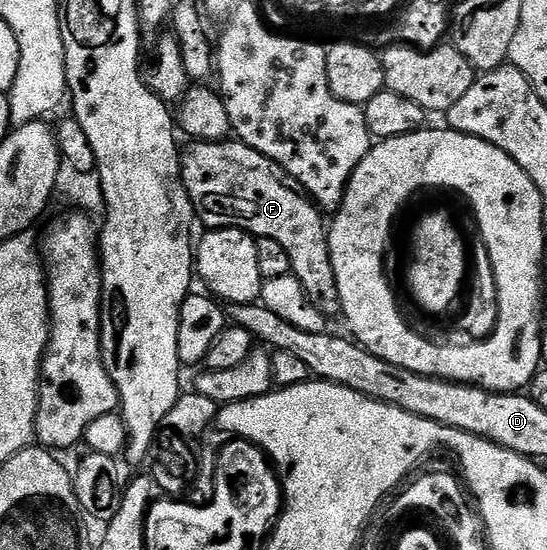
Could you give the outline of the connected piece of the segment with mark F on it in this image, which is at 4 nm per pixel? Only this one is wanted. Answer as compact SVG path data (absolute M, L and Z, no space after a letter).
M228 139L225 141L195 141L188 149L186 146L181 153L181 172L185 191L195 208L198 224L207 225L203 227L208 230L240 229L250 233L256 239L264 237L281 243L281 247L285 247L289 255L291 276L297 279L297 283L301 283L309 303L313 303L313 307L317 307L317 311L323 317L334 319L340 316L337 275L333 275L331 248L327 242L329 233L325 228L325 221L323 225L324 214L283 168L243 141Z

